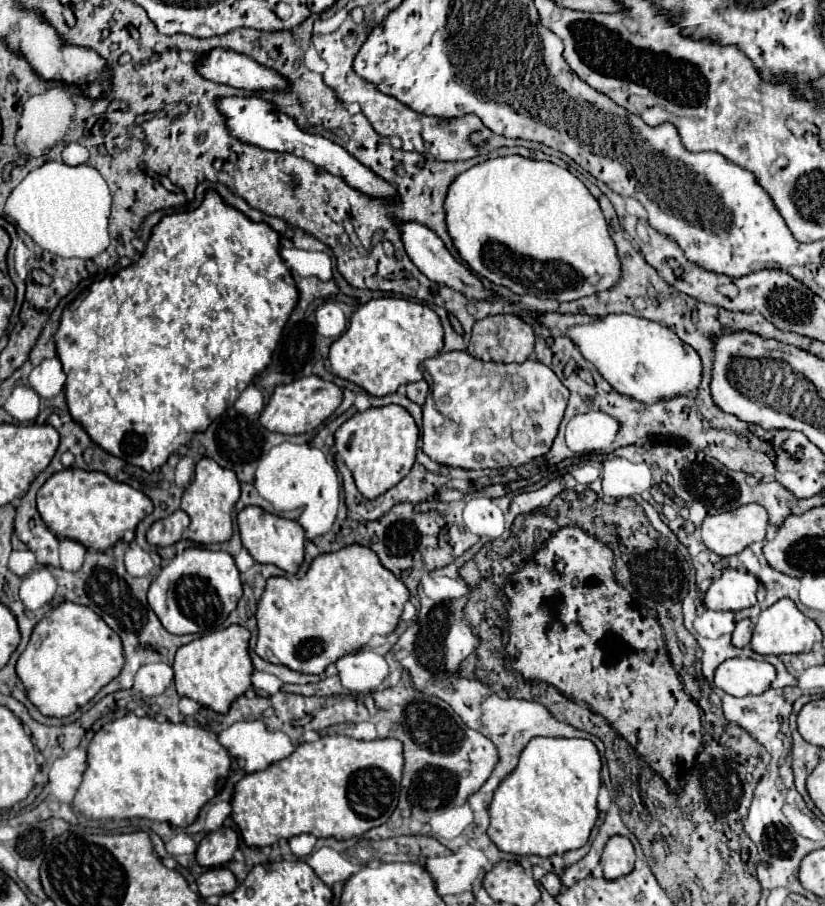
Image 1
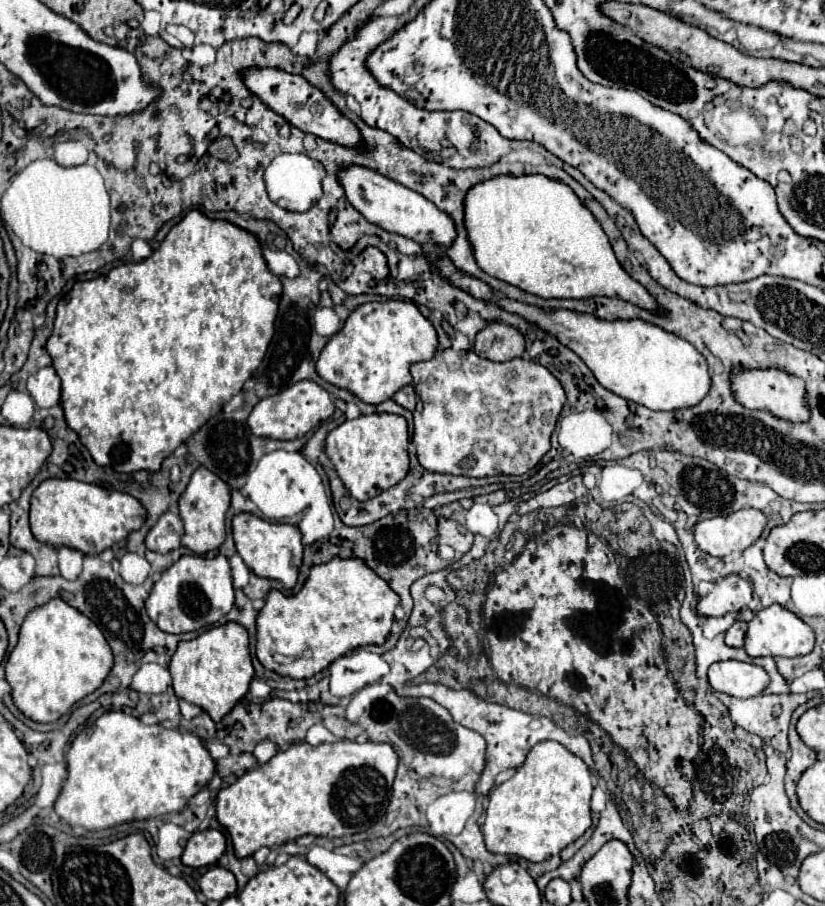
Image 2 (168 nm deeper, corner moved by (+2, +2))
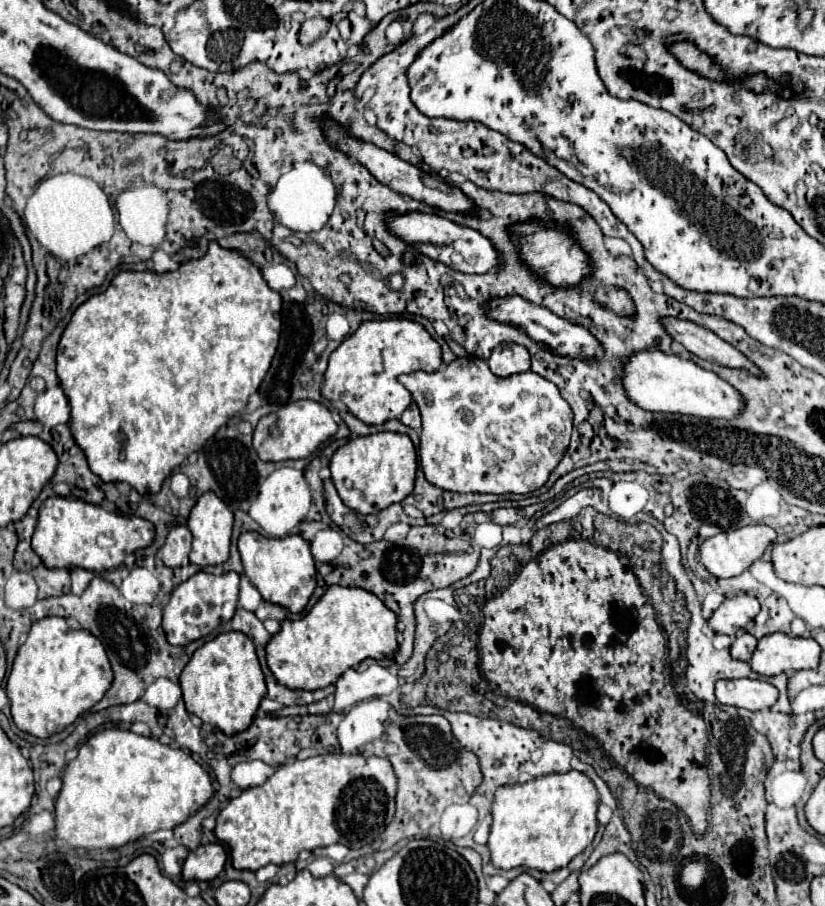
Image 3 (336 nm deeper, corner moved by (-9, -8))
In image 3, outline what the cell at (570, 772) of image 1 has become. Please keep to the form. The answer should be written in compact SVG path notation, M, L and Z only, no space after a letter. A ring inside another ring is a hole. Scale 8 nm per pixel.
M579 771L569 773L553 773L535 777L527 783L515 783L515 785L501 785L495 791L495 799L491 805L491 833L487 847L491 851L491 863L497 869L509 871L515 867L527 867L537 871L555 871L569 865L569 861L583 853L587 845L591 845L595 833L597 833L597 805L599 805L599 793L591 779Z

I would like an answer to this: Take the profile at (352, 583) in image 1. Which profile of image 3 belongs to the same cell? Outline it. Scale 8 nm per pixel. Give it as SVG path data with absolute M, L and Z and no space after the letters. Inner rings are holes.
M333 585L305 617L281 623L281 631L267 645L267 665L275 679L289 689L323 689L363 659L391 661L399 649L395 625L397 615L373 593Z

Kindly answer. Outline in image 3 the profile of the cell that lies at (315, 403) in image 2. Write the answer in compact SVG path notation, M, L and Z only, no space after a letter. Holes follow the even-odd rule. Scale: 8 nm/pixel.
M303 399L283 407L279 413L263 417L253 431L253 449L257 451L261 461L277 463L287 459L305 459L335 433L337 433L337 423L333 421L329 409L323 407L321 403Z

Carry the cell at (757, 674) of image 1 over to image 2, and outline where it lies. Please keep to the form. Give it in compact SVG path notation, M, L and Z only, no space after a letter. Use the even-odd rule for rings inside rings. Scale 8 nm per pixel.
M730 659L714 663L708 669L708 681L714 691L746 699L760 695L768 687L770 677L758 665Z

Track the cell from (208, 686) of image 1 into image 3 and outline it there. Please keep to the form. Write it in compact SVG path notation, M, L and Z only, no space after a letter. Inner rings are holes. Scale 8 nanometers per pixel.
M237 631L221 633L203 647L199 647L191 661L185 665L179 685L183 689L183 701L191 715L197 715L203 723L223 731L225 735L247 729L265 697L265 677L259 667L253 641Z

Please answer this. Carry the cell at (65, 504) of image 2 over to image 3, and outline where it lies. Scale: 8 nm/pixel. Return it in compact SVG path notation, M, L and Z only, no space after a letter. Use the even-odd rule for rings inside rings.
M49 497L39 507L39 521L33 533L33 551L47 569L87 569L101 573L123 563L127 553L149 547L153 543L155 527L135 515L119 515L101 505L91 505L79 499Z

